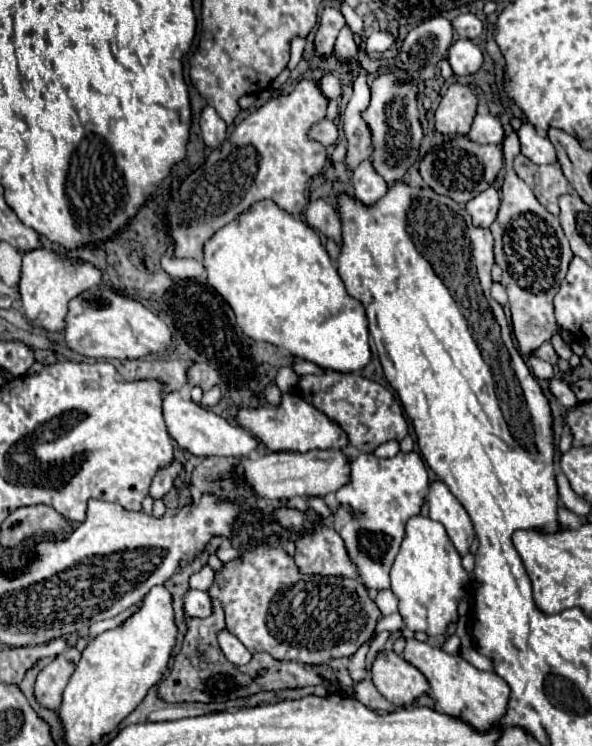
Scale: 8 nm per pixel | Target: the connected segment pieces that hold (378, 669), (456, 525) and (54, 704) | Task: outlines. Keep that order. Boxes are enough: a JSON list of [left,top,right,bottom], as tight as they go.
[[372,650,428,706],[428,480,474,556],[36,648,80,710]]

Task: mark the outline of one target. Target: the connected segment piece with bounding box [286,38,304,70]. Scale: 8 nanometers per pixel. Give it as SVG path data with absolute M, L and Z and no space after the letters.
M294 38L292 40L292 56L290 56L290 62L288 62L288 70L294 70L296 64L300 62L302 58L302 52L304 52L304 38Z

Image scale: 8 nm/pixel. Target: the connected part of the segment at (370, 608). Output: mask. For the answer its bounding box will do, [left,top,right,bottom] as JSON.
[208,536,378,666]

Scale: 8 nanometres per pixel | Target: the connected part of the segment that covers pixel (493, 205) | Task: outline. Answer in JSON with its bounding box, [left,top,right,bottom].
[466,186,500,228]

